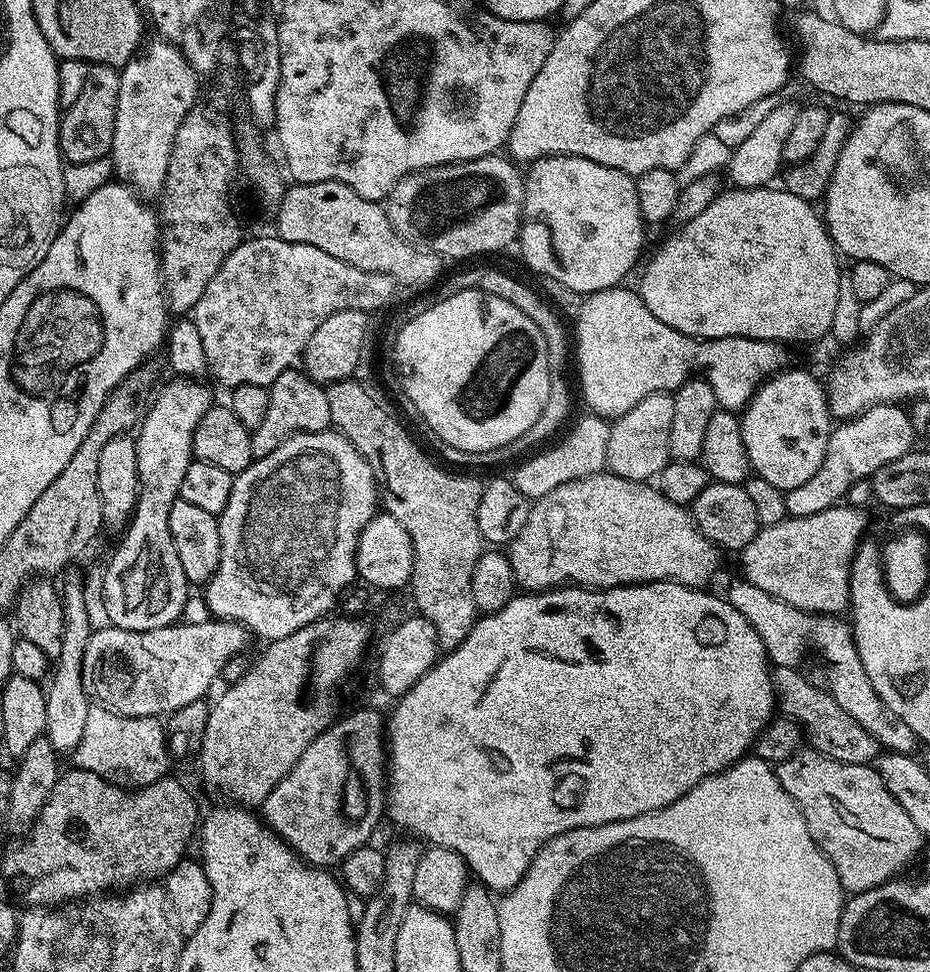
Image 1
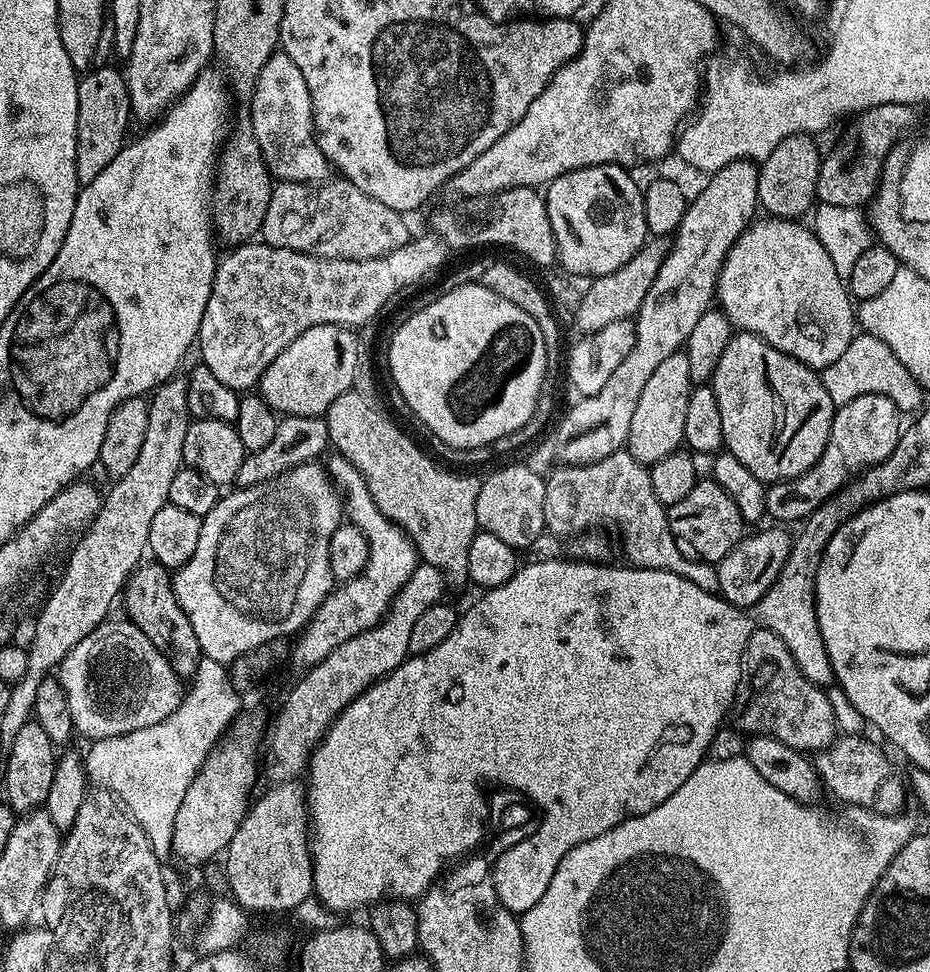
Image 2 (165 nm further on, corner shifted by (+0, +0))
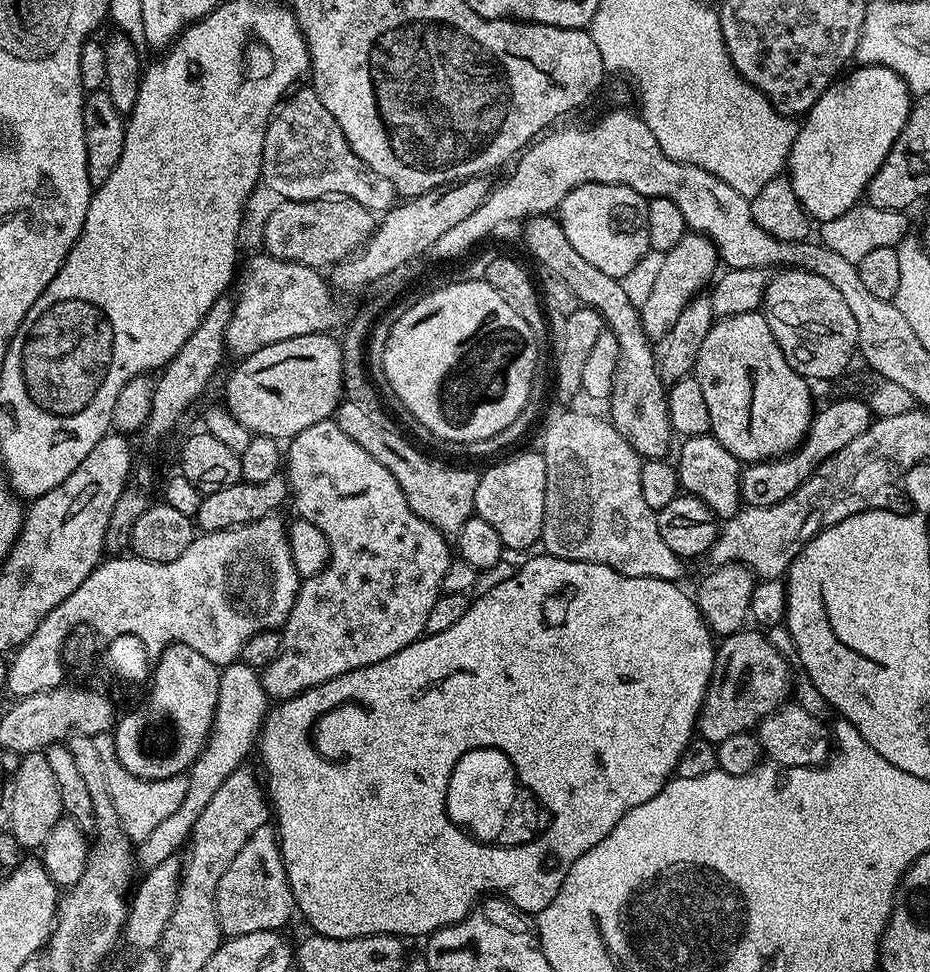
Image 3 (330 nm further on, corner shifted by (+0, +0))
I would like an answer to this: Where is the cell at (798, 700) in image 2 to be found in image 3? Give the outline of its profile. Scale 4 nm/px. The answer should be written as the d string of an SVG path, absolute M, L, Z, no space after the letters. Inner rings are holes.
M748 626L723 637L716 649L712 681L708 683L708 693L704 695L704 706L698 717L699 735L715 746L730 738L730 734L755 729L789 699L794 687L794 672L791 671L788 660L763 631Z

